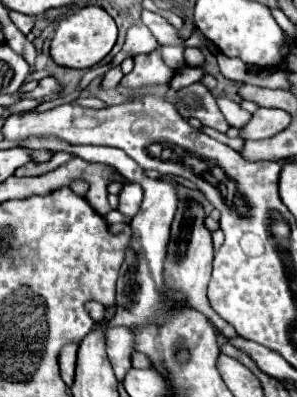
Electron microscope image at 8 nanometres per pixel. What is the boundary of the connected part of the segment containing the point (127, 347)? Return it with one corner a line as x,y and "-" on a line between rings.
118,329
106,333
106,343
108,343
108,359
114,367
116,379
122,381
128,369
132,367
132,353
134,353
134,333
130,329

